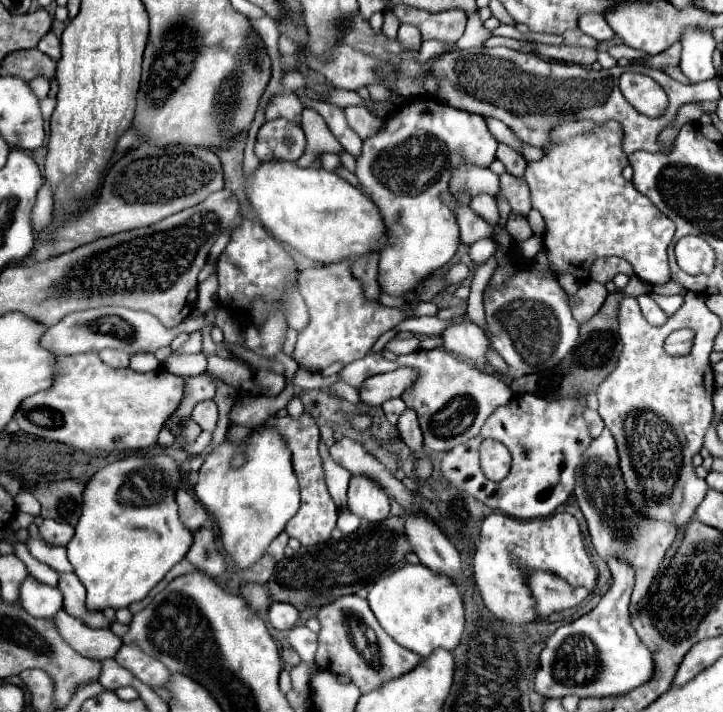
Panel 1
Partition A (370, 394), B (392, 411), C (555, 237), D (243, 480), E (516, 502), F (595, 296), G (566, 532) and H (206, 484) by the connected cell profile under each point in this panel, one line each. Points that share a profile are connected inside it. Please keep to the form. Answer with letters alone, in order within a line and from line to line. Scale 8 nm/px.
A
B
C
D H
E
F
G

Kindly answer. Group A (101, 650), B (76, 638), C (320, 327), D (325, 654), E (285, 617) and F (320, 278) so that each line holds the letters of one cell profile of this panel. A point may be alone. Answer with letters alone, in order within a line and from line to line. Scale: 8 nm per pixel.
A B
C F
D
E

